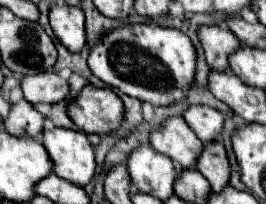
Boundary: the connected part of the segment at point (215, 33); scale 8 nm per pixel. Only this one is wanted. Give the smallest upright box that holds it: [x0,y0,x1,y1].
[199,26,241,72]

